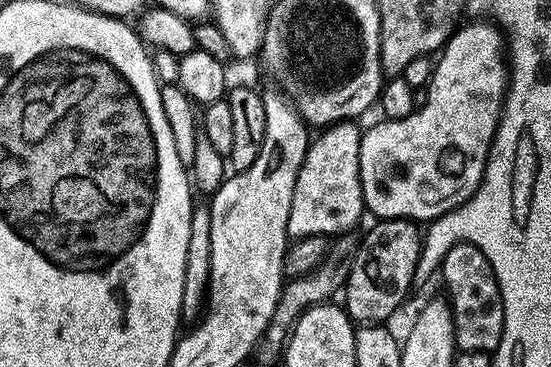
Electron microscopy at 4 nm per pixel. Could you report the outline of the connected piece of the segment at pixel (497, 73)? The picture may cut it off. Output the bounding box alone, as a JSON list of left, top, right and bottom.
[360,19,510,203]

